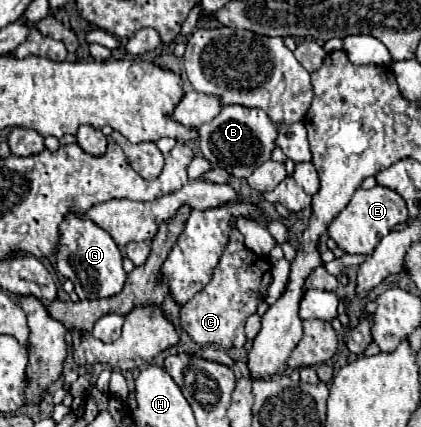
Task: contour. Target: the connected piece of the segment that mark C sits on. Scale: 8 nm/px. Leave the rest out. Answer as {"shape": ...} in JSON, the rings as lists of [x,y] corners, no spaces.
{"shape":[[[235,228],[231,230],[229,244],[223,250],[223,256],[213,272],[211,282],[193,296],[179,310],[181,328],[197,344],[217,344],[223,348],[243,348],[247,342],[245,320],[257,312],[259,302],[267,296],[271,284],[271,260],[267,256],[257,256],[243,244],[243,234]]]}

